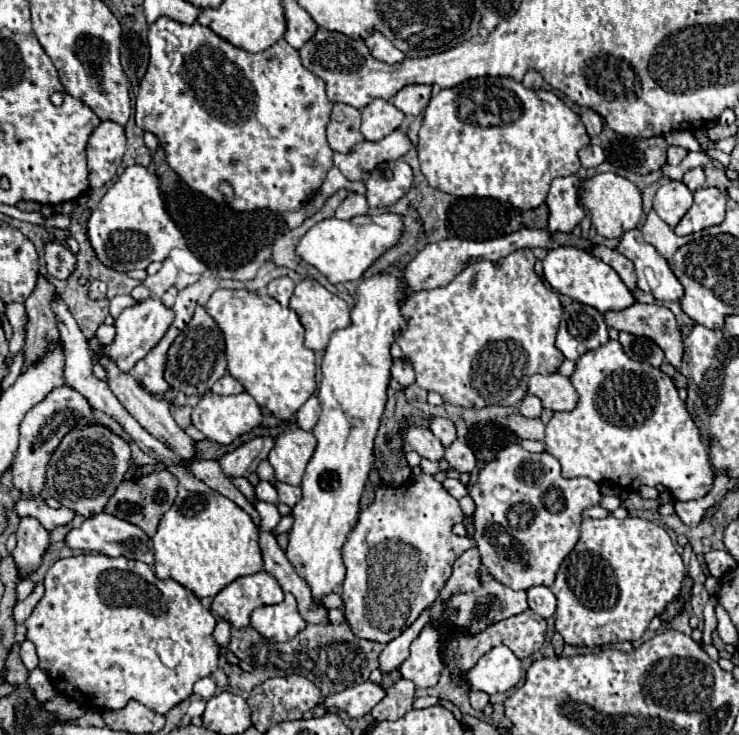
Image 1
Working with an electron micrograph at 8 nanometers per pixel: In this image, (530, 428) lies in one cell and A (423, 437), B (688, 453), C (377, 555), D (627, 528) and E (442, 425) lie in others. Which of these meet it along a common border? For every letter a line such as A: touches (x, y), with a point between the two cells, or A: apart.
A: apart
B: touches (544, 433)
C: apart
D: apart
E: apart

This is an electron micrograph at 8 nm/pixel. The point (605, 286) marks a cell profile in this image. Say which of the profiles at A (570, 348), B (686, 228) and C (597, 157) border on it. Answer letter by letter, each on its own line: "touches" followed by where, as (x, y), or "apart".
A: touches (589, 305)
B: apart
C: apart

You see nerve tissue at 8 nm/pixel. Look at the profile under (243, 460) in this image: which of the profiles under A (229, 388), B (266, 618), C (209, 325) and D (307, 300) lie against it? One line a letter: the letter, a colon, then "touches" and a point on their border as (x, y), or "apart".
A: apart
B: apart
C: apart
D: apart

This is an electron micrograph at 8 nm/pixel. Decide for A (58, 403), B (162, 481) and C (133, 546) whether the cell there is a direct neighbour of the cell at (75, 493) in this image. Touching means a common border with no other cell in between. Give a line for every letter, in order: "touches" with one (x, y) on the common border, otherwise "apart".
A: touches (51, 455)
B: touches (112, 494)
C: touches (94, 515)

